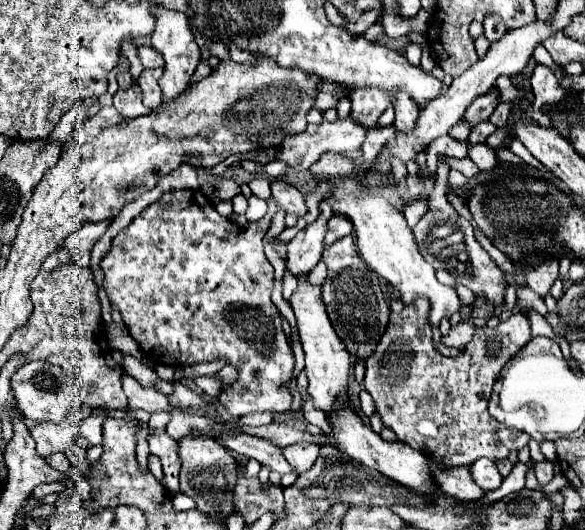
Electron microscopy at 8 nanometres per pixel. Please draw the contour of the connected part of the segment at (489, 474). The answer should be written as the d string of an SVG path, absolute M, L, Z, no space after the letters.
M479 458L479 462L475 462L475 466L471 466L469 470L471 470L475 482L477 482L485 492L497 490L497 488L501 486L501 482L503 482L503 476L499 474L497 466L495 466L491 460L487 460L487 458Z

